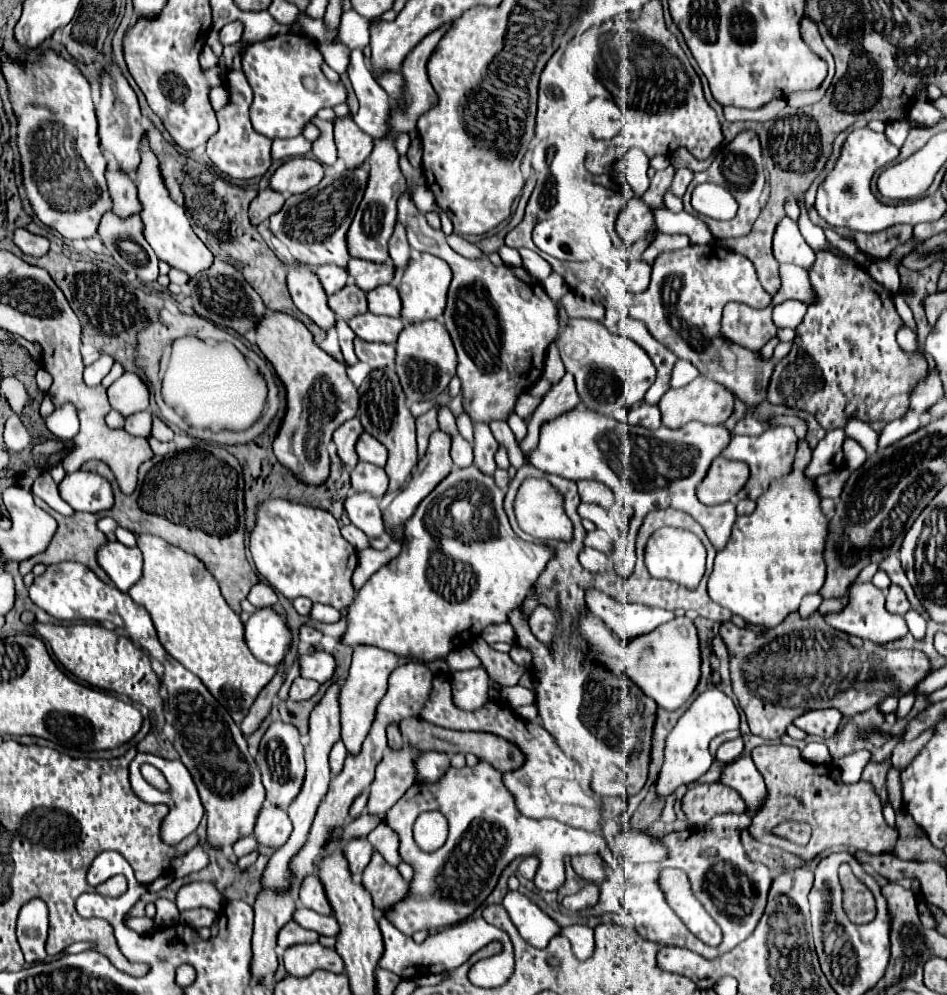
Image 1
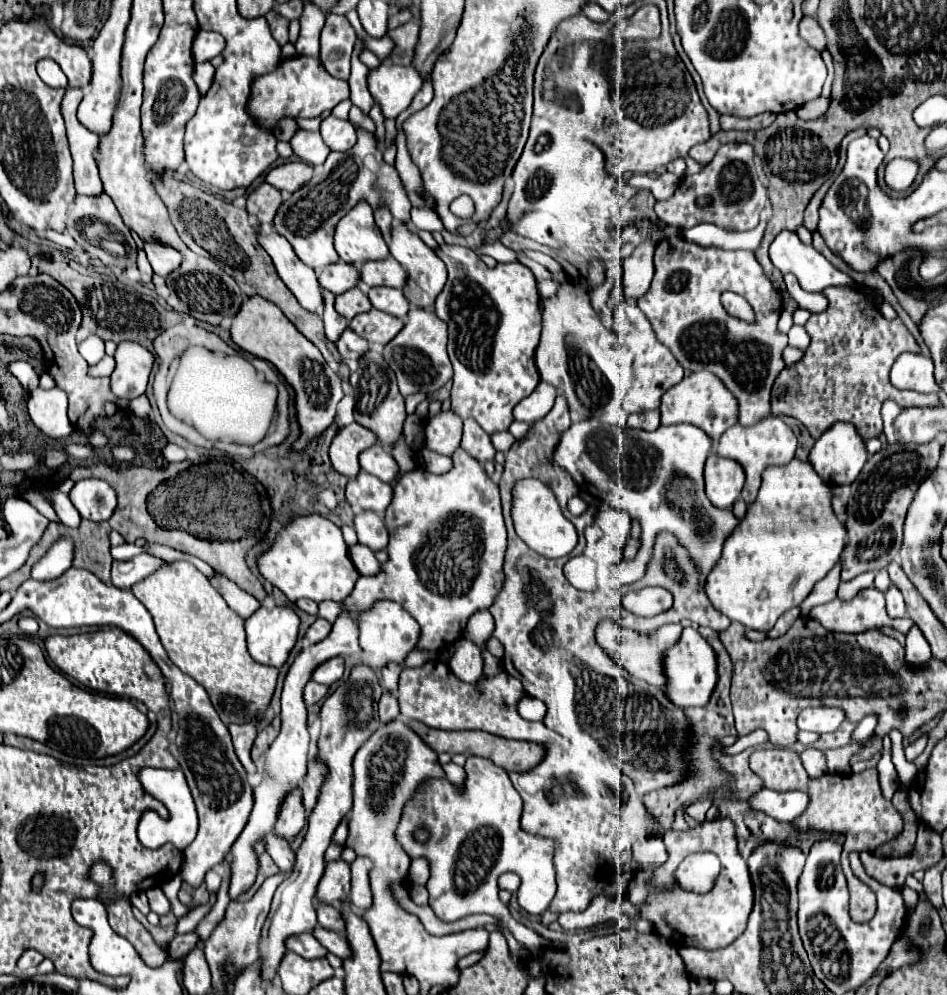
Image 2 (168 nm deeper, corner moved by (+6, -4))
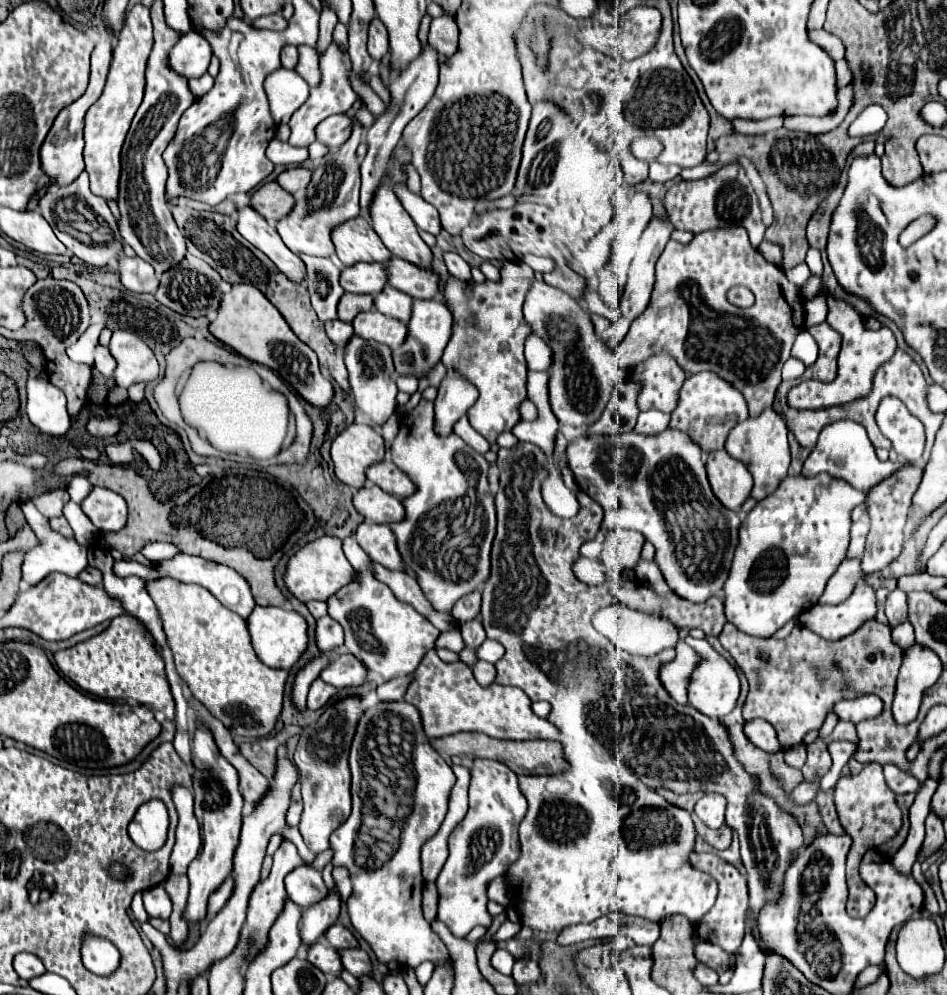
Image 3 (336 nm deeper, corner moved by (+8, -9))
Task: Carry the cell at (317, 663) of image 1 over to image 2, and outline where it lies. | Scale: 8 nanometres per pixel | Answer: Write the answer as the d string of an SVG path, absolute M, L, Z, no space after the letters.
M337 656L337 658L331 658L331 660L323 662L323 664L313 672L313 680L329 686L329 684L341 680L343 672L345 672L345 662L343 662L343 658Z

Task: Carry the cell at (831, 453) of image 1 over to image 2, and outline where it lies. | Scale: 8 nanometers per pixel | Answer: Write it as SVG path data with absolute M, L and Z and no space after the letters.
M835 422L829 430L823 432L823 436L811 448L809 462L825 482L833 486L849 486L851 482L855 482L855 478L867 462L865 438L855 430L851 422Z

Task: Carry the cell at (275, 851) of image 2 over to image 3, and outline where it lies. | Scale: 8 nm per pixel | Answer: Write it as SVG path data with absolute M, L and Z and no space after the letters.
M299 865L285 877L287 897L293 899L299 907L317 903L327 895L327 887L321 879L321 873L311 865Z

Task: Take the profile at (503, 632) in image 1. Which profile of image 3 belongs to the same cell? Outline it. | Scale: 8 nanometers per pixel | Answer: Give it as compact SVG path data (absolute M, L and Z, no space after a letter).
M481 591L469 593L463 599L459 599L453 607L453 617L463 625L475 617L479 617L481 613Z

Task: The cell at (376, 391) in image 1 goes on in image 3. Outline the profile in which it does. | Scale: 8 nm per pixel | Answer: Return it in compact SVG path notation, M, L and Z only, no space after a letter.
M353 337L345 347L345 365L349 371L349 383L351 383L355 407L359 411L363 411L365 415L369 415L369 419L375 427L385 425L387 419L395 413L397 393L399 393L395 379L393 379L391 349L381 345L381 343L373 343L373 341Z

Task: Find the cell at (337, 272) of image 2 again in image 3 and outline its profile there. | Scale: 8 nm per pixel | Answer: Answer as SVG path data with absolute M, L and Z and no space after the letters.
M357 263L345 267L339 279L341 287L349 293L371 293L375 295L385 287L385 265L383 263Z

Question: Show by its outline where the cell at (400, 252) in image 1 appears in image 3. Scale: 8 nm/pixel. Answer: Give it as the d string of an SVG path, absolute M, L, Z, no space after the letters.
M427 47L415 61L411 61L405 71L399 71L399 75L391 81L389 91L393 97L393 107L387 109L371 129L367 129L367 143L369 143L369 151L361 163L361 215L365 215L367 219L369 209L371 209L371 201L375 197L375 191L381 187L381 183L385 181L385 175L389 171L389 159L393 153L393 147L399 143L401 133L405 129L405 125L431 101L435 87L437 87L437 79L439 79L439 55Z

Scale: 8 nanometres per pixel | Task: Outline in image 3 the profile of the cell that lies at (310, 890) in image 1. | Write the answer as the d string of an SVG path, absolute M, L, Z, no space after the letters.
M333 923L323 939L333 947L333 949L349 949L349 947L357 947L357 939L353 937L353 933L349 929L345 929L341 923Z

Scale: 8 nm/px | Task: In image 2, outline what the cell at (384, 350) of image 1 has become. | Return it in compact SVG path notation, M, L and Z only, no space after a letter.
M351 328L343 330L343 334L339 336L339 342L335 342L339 354L343 360L357 360L359 356L363 356L369 348L369 342L359 338Z

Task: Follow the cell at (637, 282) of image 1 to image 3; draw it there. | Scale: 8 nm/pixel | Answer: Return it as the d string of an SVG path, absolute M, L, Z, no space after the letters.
M663 219L663 221L651 221L647 225L647 229L643 231L641 239L639 239L639 245L637 245L637 253L631 261L631 267L629 267L629 279L627 279L627 285L625 285L625 293L621 297L621 303L619 303L619 311L621 311L621 317L619 321L615 323L615 327L611 327L605 335L603 335L603 341L607 345L611 345L613 349L625 339L627 335L627 329L631 325L631 321L641 313L645 311L647 303L649 303L649 297L651 297L651 291L653 291L653 285L655 285L655 261L659 259L661 251L665 249L665 243L669 241L669 235L673 231L673 225Z

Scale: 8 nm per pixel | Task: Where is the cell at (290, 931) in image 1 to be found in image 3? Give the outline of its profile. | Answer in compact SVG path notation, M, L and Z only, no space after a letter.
M319 939L313 945L309 945L309 949L307 949L307 961L311 961L315 967L319 967L325 975L339 977L339 973L343 971L337 949L325 945L323 939Z

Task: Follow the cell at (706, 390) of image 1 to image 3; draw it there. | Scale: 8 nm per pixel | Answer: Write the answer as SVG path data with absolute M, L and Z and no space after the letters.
M709 371L709 373L691 375L683 383L679 399L677 399L677 407L671 413L669 427L685 431L689 437L695 439L695 443L699 443L699 447L705 453L709 453L709 451L723 449L723 443L725 443L729 431L737 423L745 421L747 417L749 417L749 413L747 413L747 403L743 399L743 395L735 387L729 387L727 381L723 381L721 377L717 377Z

